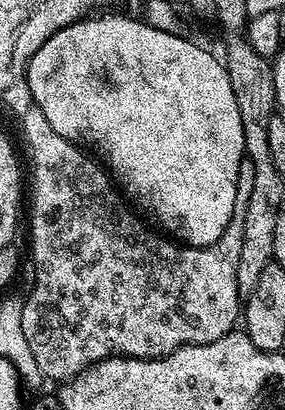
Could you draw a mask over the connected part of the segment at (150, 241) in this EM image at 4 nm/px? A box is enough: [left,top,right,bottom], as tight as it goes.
[19,106,255,382]

